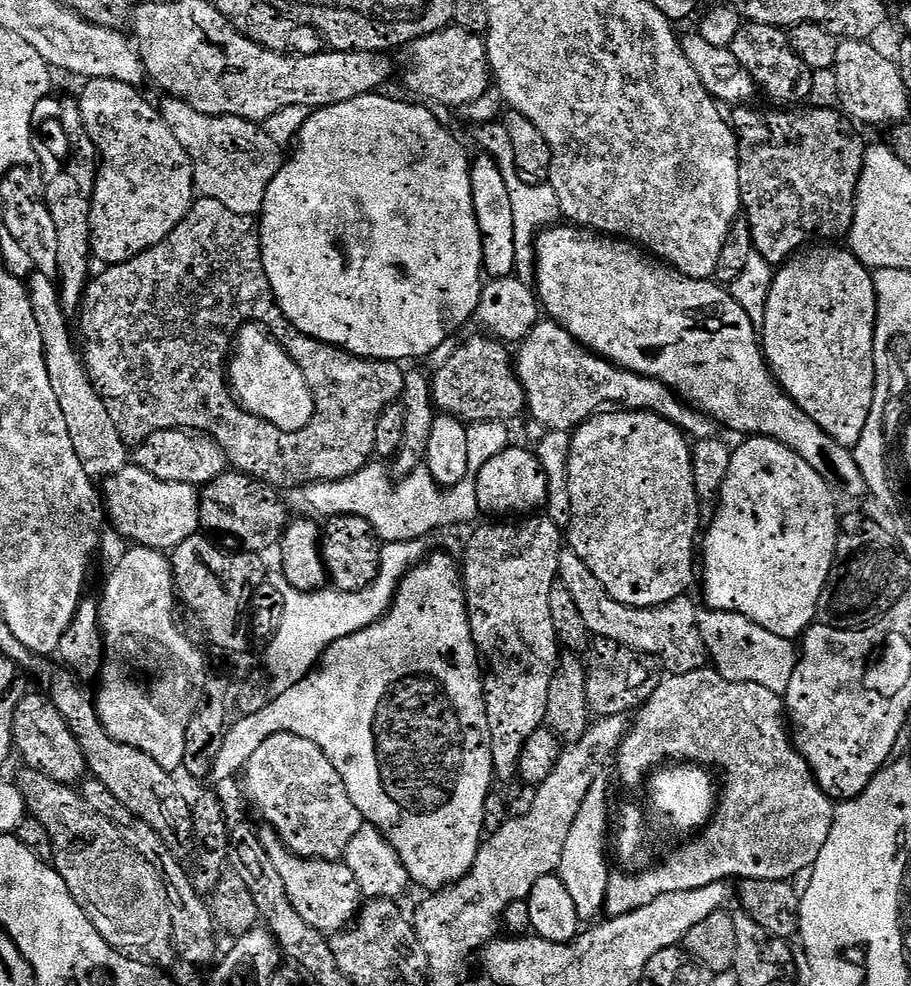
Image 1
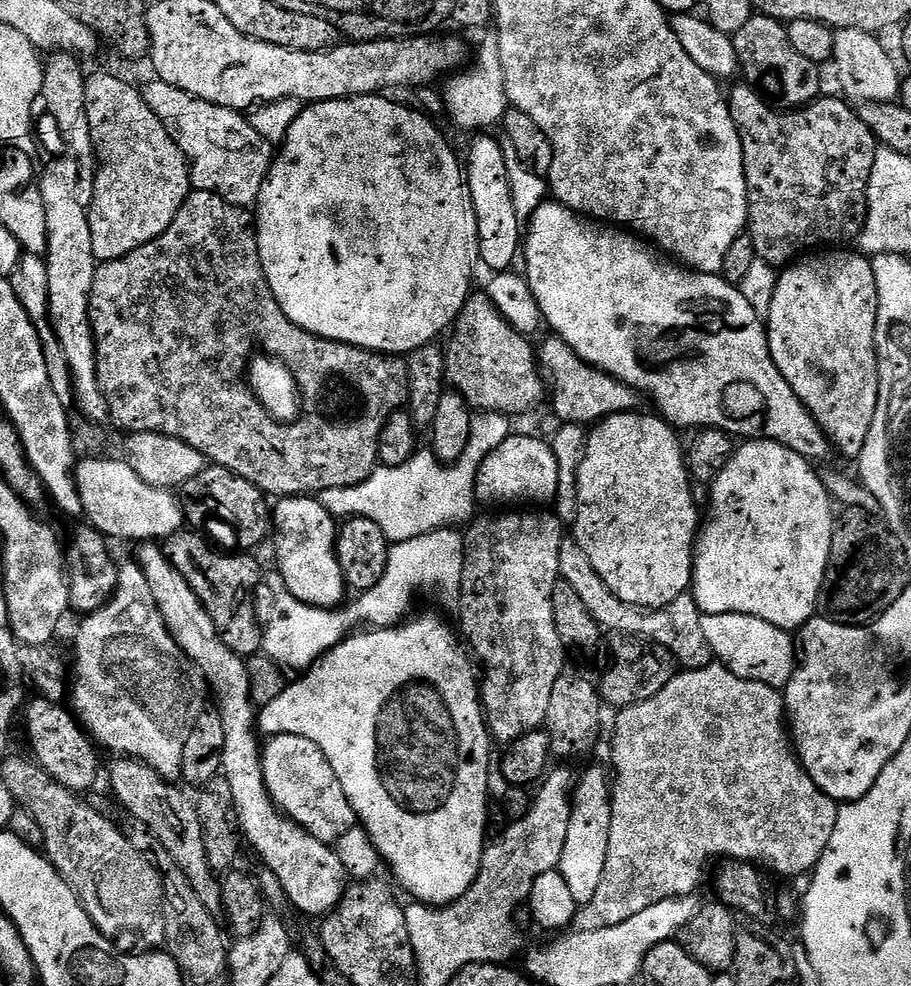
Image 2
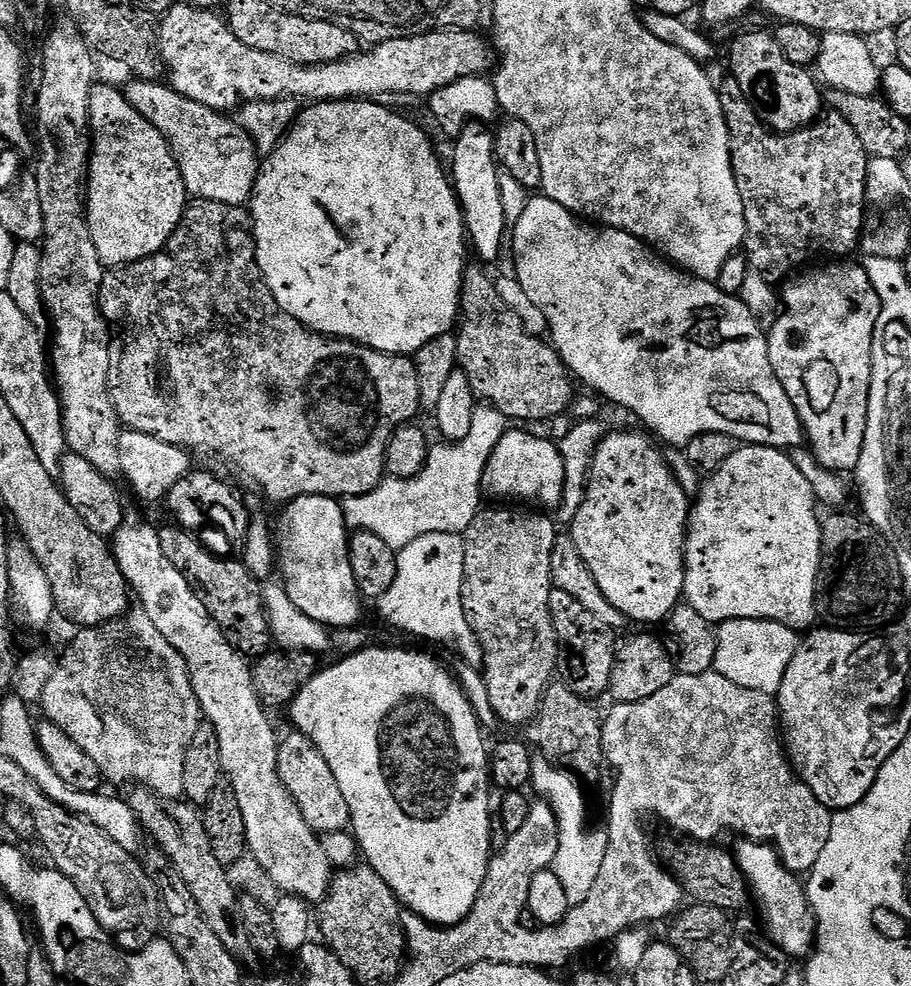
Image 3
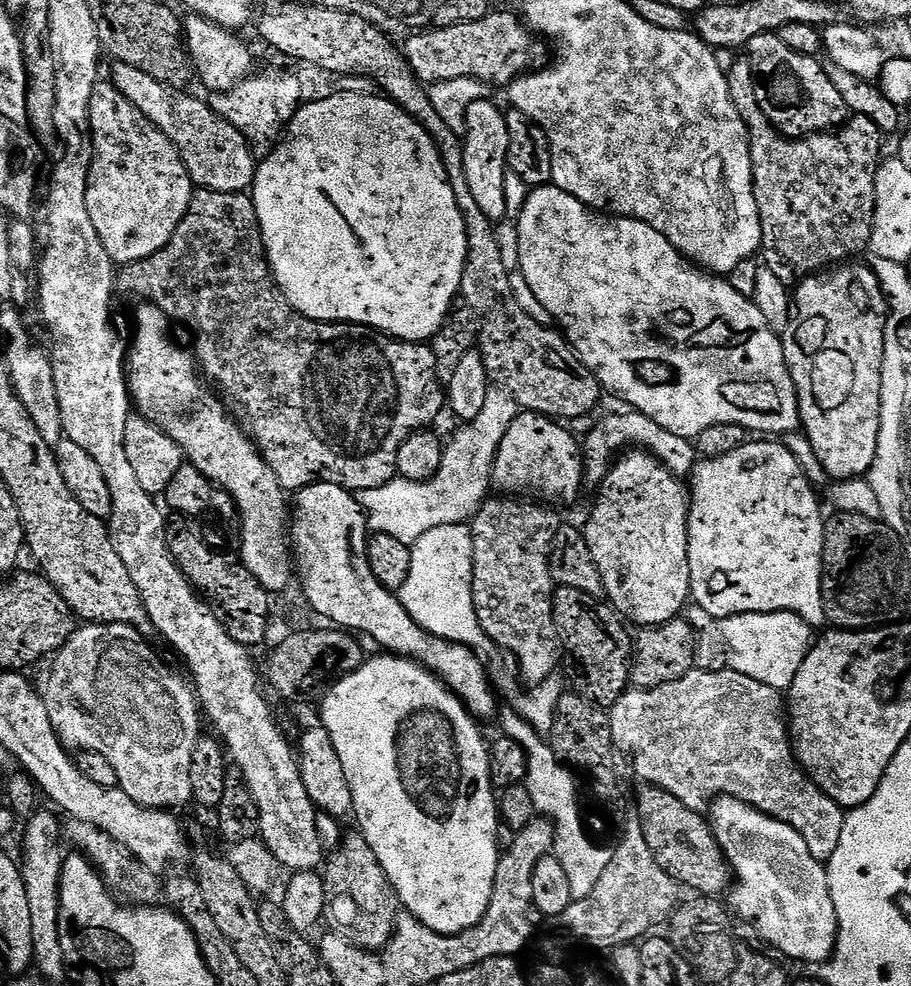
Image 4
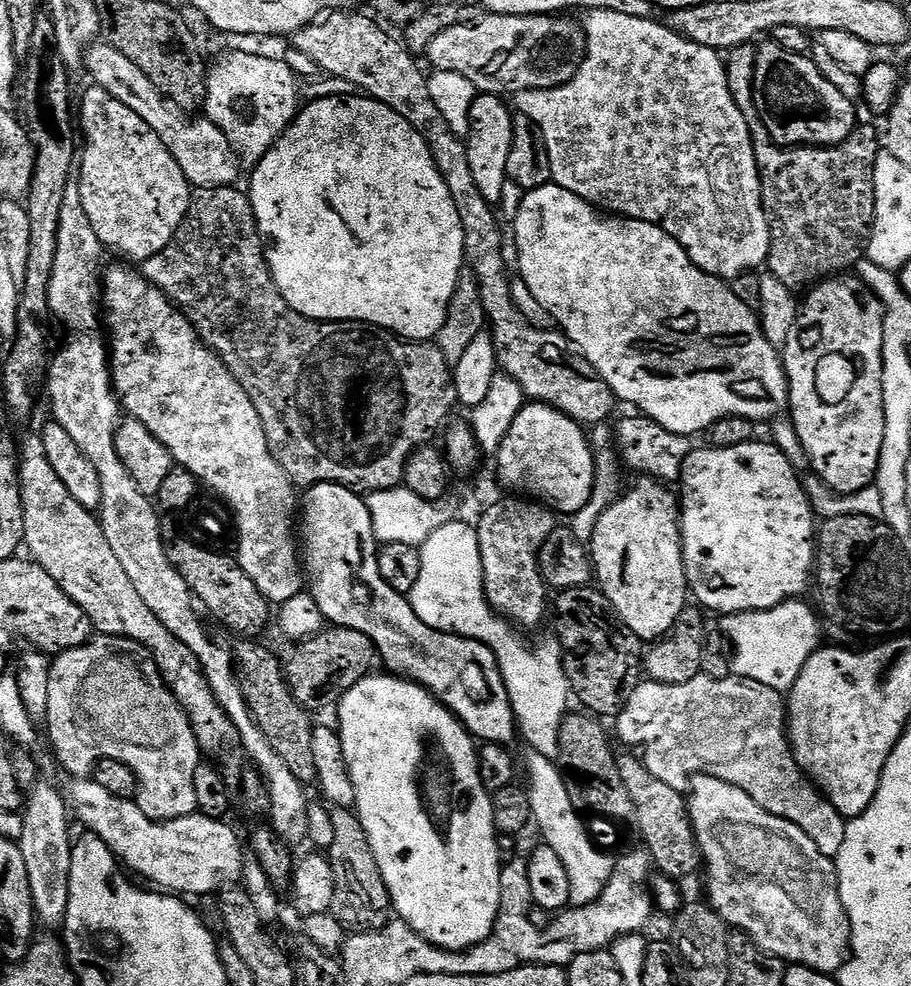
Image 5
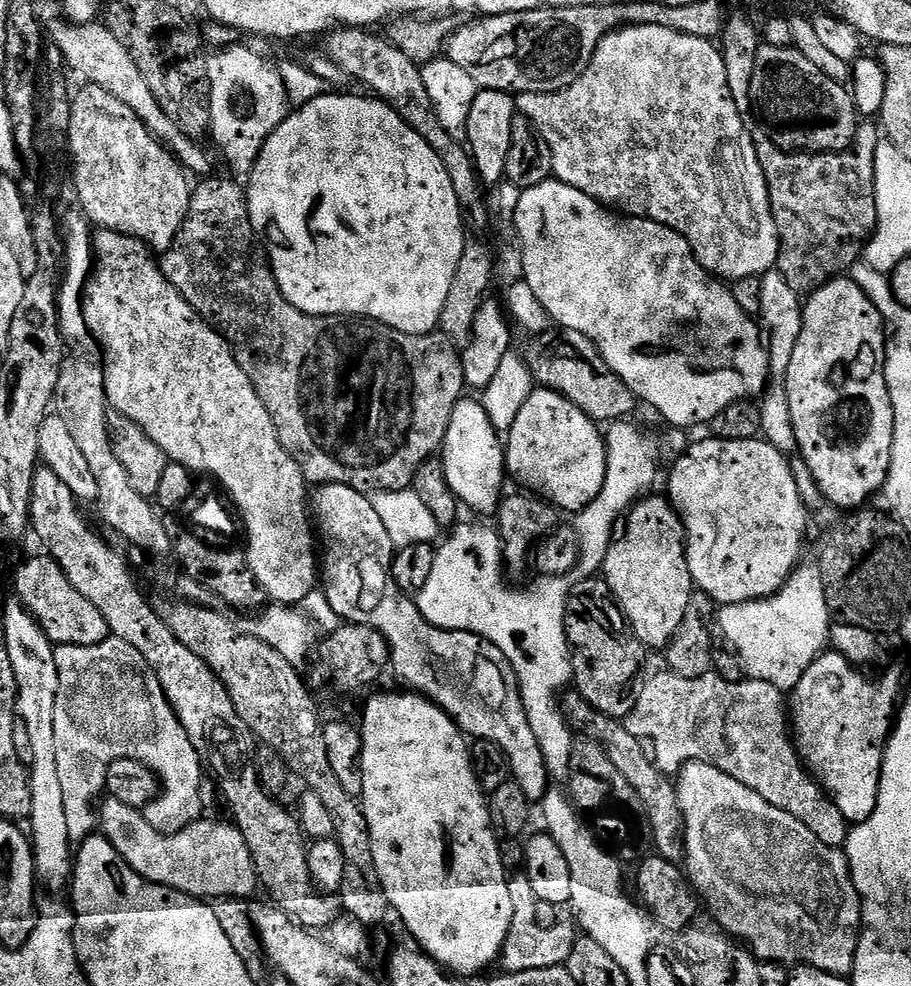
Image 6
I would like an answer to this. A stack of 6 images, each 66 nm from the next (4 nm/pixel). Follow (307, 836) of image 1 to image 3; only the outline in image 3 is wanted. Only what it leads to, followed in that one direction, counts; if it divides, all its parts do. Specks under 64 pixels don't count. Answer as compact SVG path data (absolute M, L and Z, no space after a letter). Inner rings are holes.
M299 730L293 733L293 736L288 736L285 740L283 737L278 744L280 776L284 780L284 785L296 799L296 804L302 810L308 825L318 834L345 831L352 819L346 794L342 794L326 758L320 753L315 742Z

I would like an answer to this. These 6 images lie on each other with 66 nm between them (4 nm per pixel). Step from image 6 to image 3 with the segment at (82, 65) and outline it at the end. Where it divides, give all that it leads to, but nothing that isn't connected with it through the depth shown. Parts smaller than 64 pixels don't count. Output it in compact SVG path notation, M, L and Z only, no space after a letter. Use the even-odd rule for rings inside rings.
M143 78L133 81L126 88L128 101L172 145L172 151L180 161L180 172L184 175L189 197L247 205L255 193L256 180L260 177L262 167L262 156L256 149L252 135L233 117L231 120L228 117L231 115L186 98L167 83L149 82Z

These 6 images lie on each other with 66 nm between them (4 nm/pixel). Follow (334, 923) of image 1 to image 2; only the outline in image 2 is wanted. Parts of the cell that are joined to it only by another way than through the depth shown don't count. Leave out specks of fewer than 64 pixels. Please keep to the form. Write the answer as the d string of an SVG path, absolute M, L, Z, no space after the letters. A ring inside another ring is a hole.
M156 542L141 543L139 548L138 563L150 582L150 590L169 634L174 637L185 657L200 667L201 674L208 679L216 695L215 707L226 730L222 776L230 782L243 839L247 843L249 840L253 850L264 859L263 867L273 872L278 882L282 882L287 903L292 903L298 911L308 916L327 916L344 897L346 873L335 847L322 843L299 824L289 820L277 809L272 795L268 793L264 781L262 740L258 735L258 708L252 699L252 674L245 657L239 656L224 641L216 629L216 623L205 610L204 603L168 559L165 549Z

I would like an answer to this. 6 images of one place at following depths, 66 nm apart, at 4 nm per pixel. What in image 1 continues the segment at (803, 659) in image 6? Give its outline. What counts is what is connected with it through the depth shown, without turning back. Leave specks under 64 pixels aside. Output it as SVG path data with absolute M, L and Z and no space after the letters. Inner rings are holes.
M701 611L700 629L711 663L726 679L757 683L781 694L787 692L798 659L798 648L793 641L778 634L770 634L770 630L755 620L736 612Z

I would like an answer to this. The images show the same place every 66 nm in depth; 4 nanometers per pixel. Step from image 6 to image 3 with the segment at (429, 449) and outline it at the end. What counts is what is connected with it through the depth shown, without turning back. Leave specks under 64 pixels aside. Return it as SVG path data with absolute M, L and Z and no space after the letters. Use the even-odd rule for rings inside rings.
M197 199L185 208L180 225L170 236L173 241L188 240L188 248L192 252L172 252L171 247L166 247L157 252L149 252L146 258L136 260L133 264L123 264L120 268L113 268L104 273L102 315L109 325L121 324L124 327L124 353L121 356L119 353L118 371L114 376L116 414L121 425L125 429L146 432L189 450L217 448L226 459L241 464L264 487L265 494L272 500L280 500L279 502L287 502L299 496L347 498L373 492L381 480L385 479L385 460L392 435L403 424L415 421L416 411L421 411L422 408L420 378L416 373L415 363L404 354L380 352L367 344L315 332L298 318L285 312L274 298L258 266L256 234L247 207ZM160 360L168 360L168 376L172 379L173 392L159 392L160 384L156 381L156 375L160 372Z

